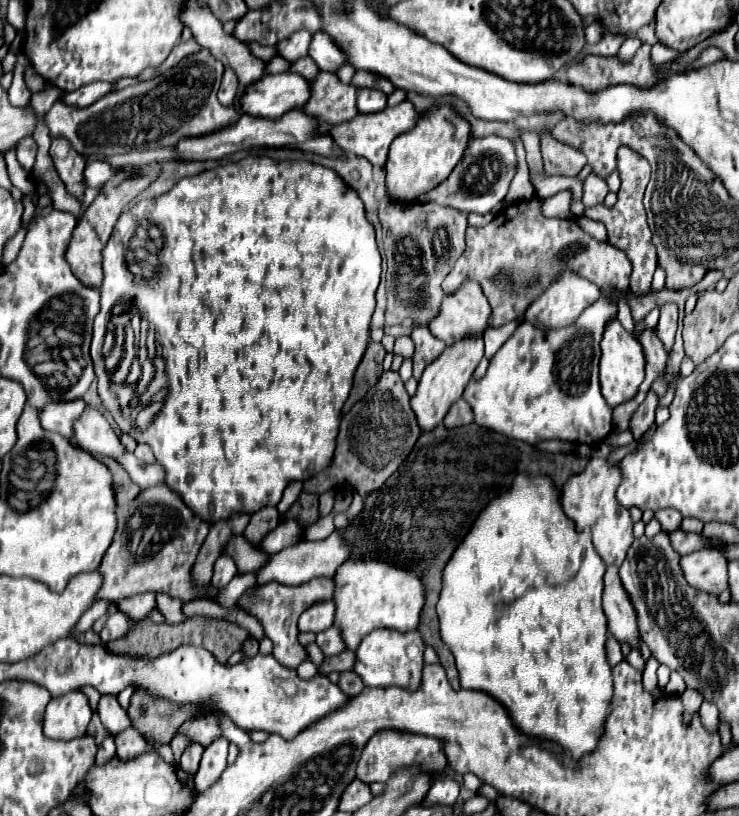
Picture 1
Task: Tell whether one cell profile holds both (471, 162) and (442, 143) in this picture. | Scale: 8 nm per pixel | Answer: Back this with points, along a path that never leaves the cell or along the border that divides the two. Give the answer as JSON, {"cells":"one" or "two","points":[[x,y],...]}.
{"cells":"two","points":[[419,203],[419,199],[423,195],[428,194],[429,191],[432,191],[438,184],[441,184],[448,178],[452,170],[462,159],[471,138]]}

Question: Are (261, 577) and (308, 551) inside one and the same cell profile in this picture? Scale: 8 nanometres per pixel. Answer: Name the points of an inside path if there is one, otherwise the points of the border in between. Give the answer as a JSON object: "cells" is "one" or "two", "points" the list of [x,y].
{"cells":"one","points":[[284,556]]}

